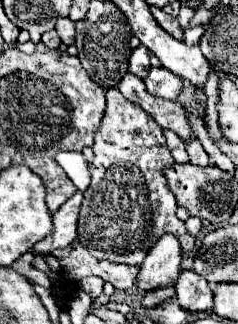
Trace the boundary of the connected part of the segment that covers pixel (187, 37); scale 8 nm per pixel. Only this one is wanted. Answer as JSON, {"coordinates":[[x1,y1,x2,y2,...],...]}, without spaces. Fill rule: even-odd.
{"coordinates":[[183,19,183,21,179,21,179,24,184,29,183,43,187,43,187,45,197,45,205,29,202,26,191,27,191,25,189,25,190,20,191,19]]}

